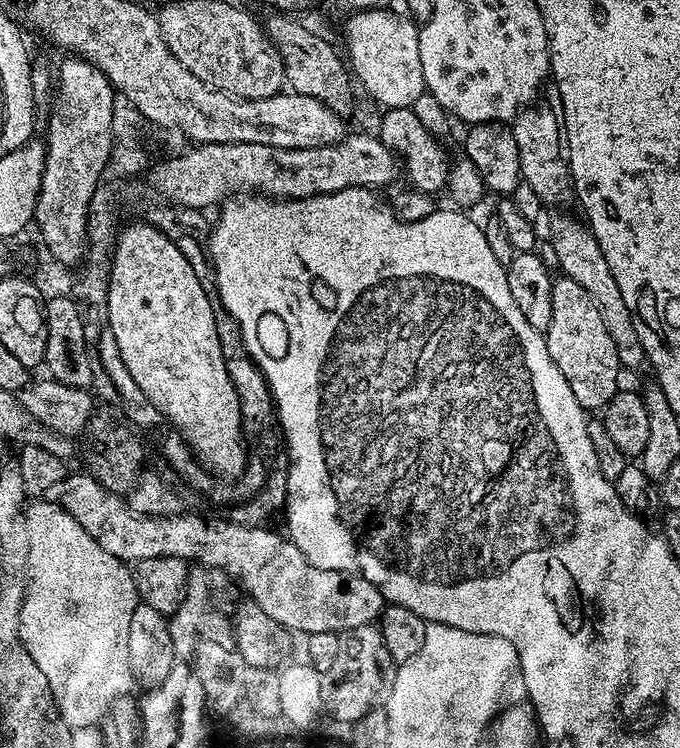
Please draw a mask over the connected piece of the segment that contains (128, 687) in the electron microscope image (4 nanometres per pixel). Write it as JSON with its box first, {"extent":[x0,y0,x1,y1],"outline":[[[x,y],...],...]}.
{"extent":[18,502,138,728],"outline":[[[36,502],[36,504],[27,509],[28,513],[28,525],[30,526],[30,566],[28,567],[28,593],[24,595],[24,606],[22,608],[22,614],[20,615],[20,627],[18,629],[18,636],[21,636],[24,639],[25,644],[24,648],[29,654],[32,655],[34,660],[38,662],[38,666],[42,670],[44,674],[46,674],[46,678],[50,682],[50,686],[52,687],[52,693],[54,694],[54,698],[56,699],[56,705],[60,707],[60,713],[62,714],[62,718],[65,722],[70,725],[72,728],[94,728],[97,727],[101,722],[107,721],[109,718],[109,712],[111,707],[114,706],[115,703],[119,701],[123,696],[129,695],[133,691],[132,683],[137,683],[138,677],[132,666],[132,658],[130,656],[130,632],[131,632],[131,622],[135,618],[136,610],[138,607],[138,593],[136,591],[136,581],[134,579],[133,573],[130,571],[129,565],[125,563],[125,561],[119,560],[118,558],[114,558],[114,554],[106,554],[106,550],[102,550],[102,546],[98,546],[98,542],[94,542],[94,538],[90,538],[90,534],[86,534],[86,530],[81,524],[76,521],[66,509],[61,508],[59,503],[51,502],[52,504],[40,504],[44,502]]]}

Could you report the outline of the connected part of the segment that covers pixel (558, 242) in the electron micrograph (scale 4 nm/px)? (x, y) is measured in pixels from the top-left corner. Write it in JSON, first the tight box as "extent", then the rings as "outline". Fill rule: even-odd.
{"extent":[548,216,646,369],"outline":[[[556,216],[548,224],[548,232],[552,235],[552,252],[560,263],[560,272],[574,278],[590,298],[594,298],[594,306],[598,306],[598,314],[602,323],[614,341],[614,350],[618,350],[618,358],[625,369],[644,368],[646,361],[642,342],[638,338],[638,330],[634,327],[634,318],[630,318],[630,310],[626,302],[622,302],[622,290],[618,290],[618,282],[614,282],[614,274],[610,274],[610,262],[606,262],[606,254],[602,254],[602,246],[594,238],[592,229],[583,219],[575,220],[572,216]]]}

